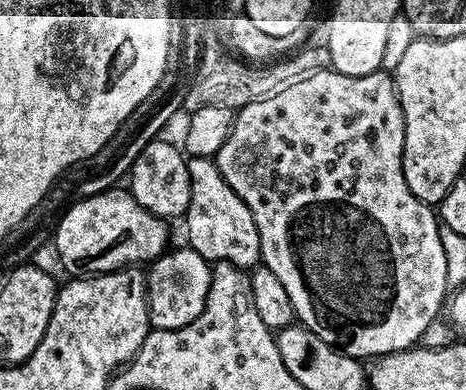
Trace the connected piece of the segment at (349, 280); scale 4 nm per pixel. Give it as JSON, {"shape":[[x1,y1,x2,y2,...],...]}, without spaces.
{"shape":[[332,70,316,72,304,76,295,82,295,86,287,86,287,90,279,90,279,94,271,98,238,108,231,134,227,134,227,142,219,146,215,157,219,174,227,178,227,186,231,186,231,190,243,198,247,210,251,210,255,218,261,243,261,264,269,268,279,282,283,282,283,290,287,290,287,298,291,298,294,317,337,351,358,358,376,358,414,347,424,337,427,326,438,319,437,311,441,303,443,308,447,300,447,254,443,254,443,242,439,238,439,216,430,205,411,194,411,186,407,186,407,178,403,178,401,159,405,145,405,123,394,77,390,73,388,76,387,72,382,70,362,76,339,74]]}

